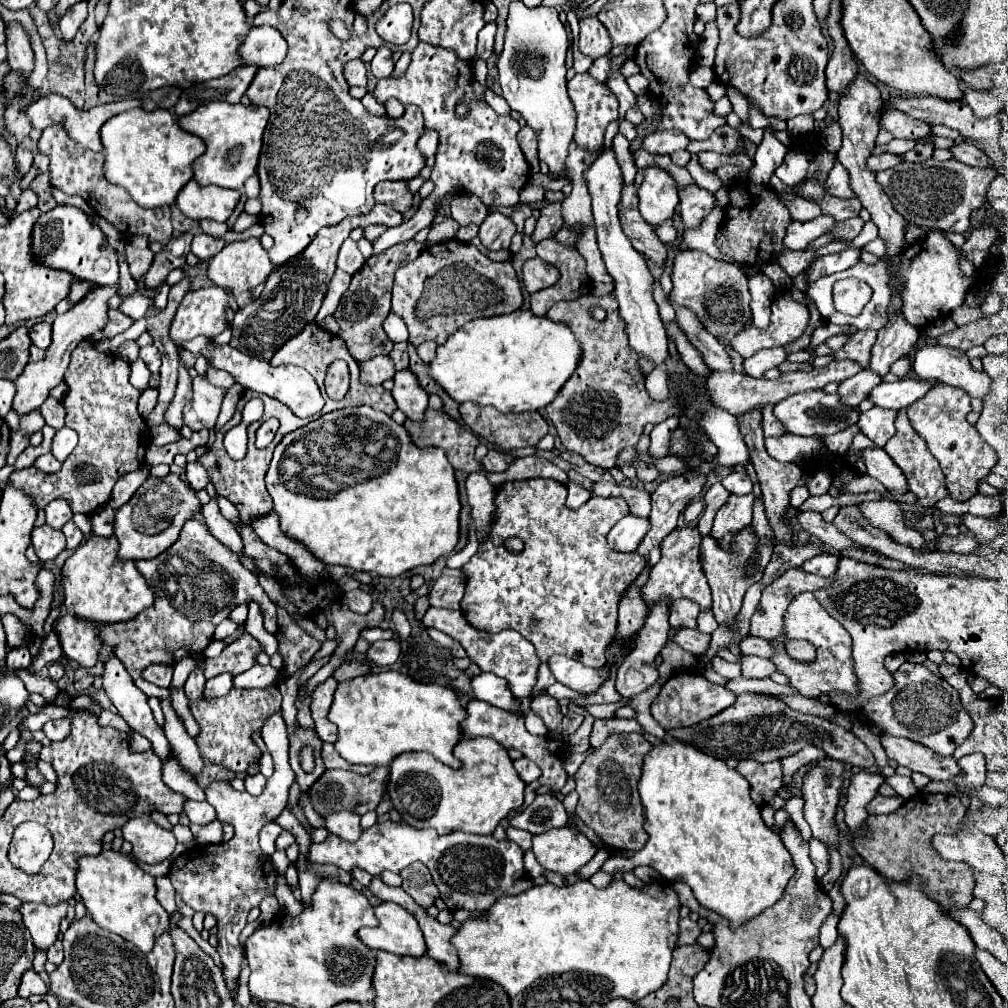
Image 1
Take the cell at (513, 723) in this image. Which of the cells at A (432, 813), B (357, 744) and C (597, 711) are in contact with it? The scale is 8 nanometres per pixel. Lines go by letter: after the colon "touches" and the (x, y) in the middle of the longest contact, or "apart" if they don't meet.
A: touches (487, 737)
B: touches (463, 721)
C: apart

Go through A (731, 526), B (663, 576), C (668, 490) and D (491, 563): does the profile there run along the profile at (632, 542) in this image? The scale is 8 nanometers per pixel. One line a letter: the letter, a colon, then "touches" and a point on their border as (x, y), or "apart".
A: apart
B: apart
C: touches (645, 533)
D: touches (608, 534)

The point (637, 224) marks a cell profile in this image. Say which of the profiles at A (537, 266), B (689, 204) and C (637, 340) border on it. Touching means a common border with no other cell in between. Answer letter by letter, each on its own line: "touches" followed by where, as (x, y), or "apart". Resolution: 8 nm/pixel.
A: apart
B: apart
C: touches (624, 232)

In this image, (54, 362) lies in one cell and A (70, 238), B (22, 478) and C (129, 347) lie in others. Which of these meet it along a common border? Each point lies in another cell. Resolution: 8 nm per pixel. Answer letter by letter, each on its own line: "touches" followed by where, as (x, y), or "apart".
A: touches (108, 285)
B: touches (69, 358)
C: apart

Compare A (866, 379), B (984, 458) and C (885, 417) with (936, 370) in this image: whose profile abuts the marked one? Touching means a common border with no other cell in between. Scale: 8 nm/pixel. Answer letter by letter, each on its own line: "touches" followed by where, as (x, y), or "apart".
A: apart
B: touches (955, 386)
C: apart

